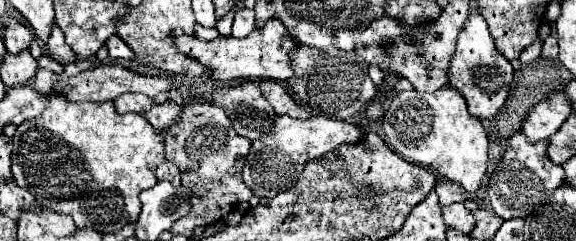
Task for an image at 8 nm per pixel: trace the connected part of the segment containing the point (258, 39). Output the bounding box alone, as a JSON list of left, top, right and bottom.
[173,18,299,82]

